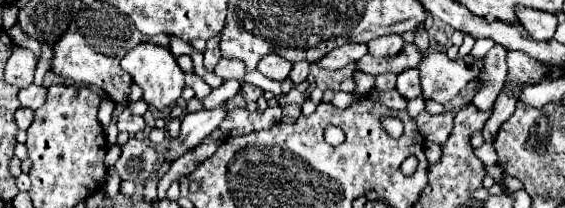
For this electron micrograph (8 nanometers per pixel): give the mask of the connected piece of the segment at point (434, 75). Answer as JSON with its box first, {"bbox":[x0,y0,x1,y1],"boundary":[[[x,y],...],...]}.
{"bbox":[419,52,483,104],"boundary":[[[431,52],[419,64],[425,100],[435,100],[441,104],[449,102],[467,86],[467,82],[479,76],[481,68],[483,60],[471,54],[451,60],[445,52]]]}

